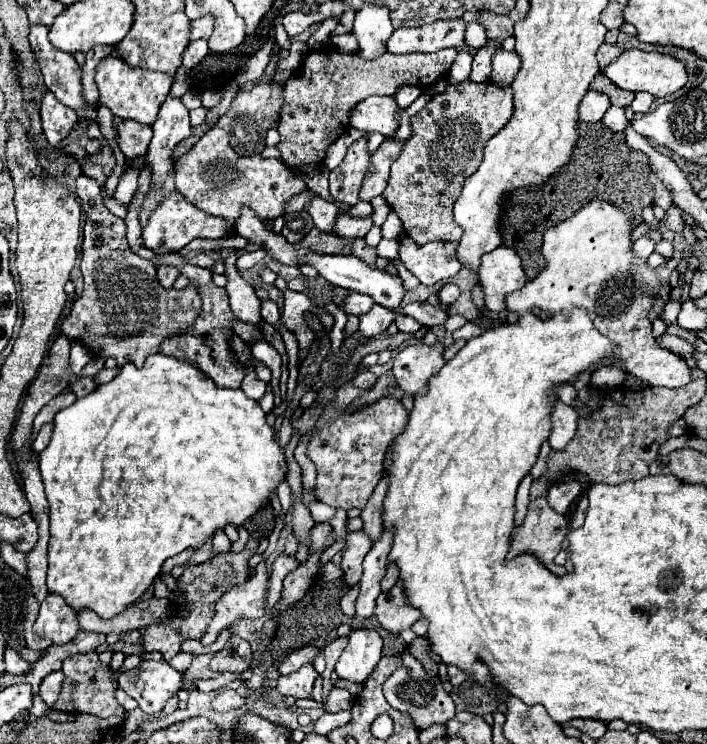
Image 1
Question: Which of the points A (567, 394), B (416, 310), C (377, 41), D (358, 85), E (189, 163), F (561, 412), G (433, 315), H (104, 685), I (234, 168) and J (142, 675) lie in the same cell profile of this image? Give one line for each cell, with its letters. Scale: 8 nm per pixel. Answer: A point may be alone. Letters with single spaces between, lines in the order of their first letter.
A
B G
C
D
E I
F
H
J

